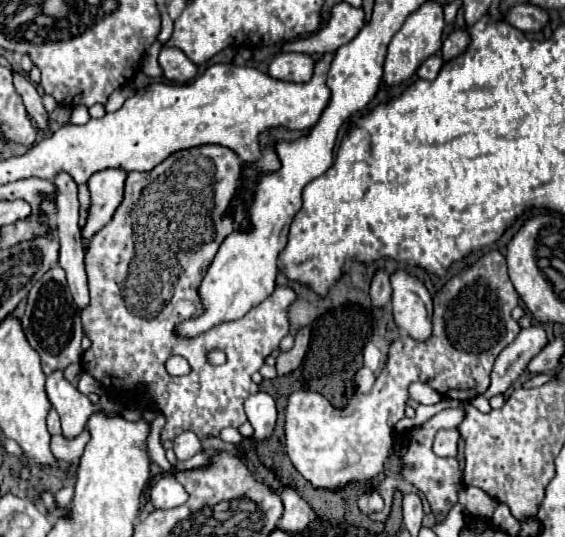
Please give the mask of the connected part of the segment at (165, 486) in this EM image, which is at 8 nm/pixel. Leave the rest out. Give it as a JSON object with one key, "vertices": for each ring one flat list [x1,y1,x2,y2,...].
{"vertices":[[167,474,155,482,149,500,155,508,175,508,187,502,187,492,171,474]]}

